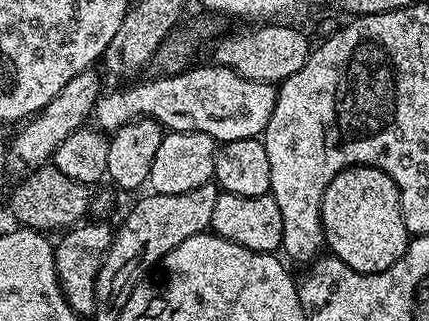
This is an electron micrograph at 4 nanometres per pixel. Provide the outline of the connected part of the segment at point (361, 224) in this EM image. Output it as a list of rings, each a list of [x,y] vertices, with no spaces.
[[[346,167],[324,189],[320,205],[322,214],[322,238],[329,254],[335,255],[344,265],[356,269],[361,275],[380,273],[392,266],[406,251],[411,233],[406,227],[406,217],[402,213],[402,198],[396,181],[375,167]]]

